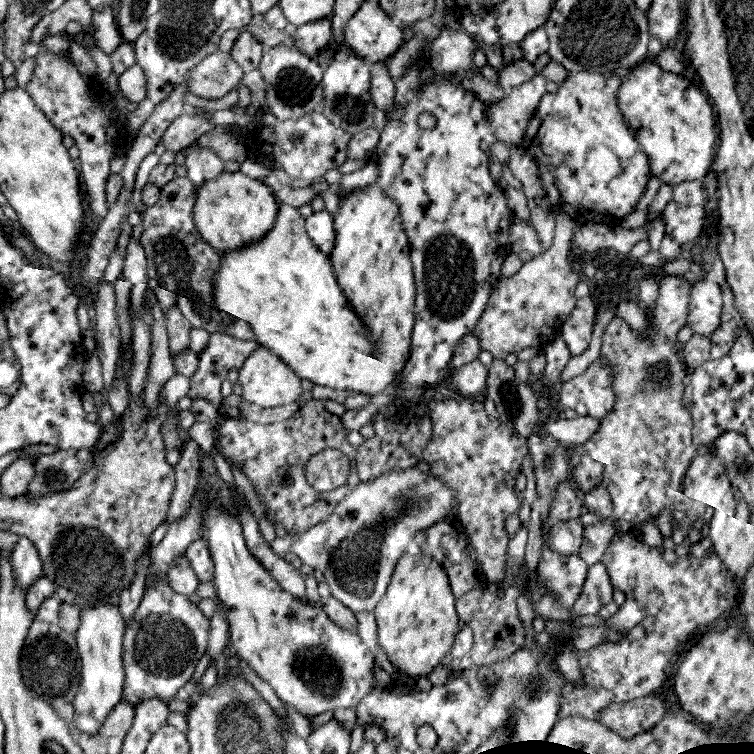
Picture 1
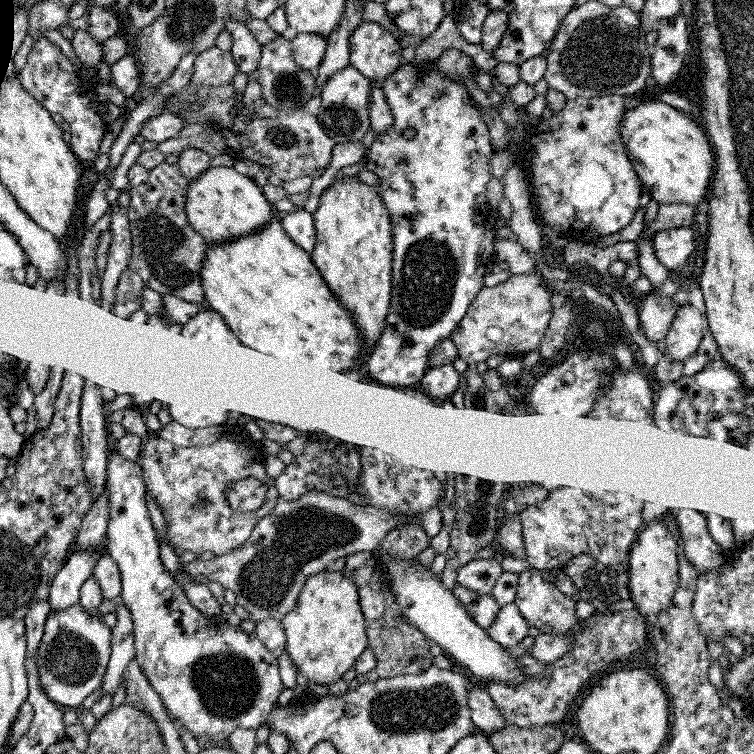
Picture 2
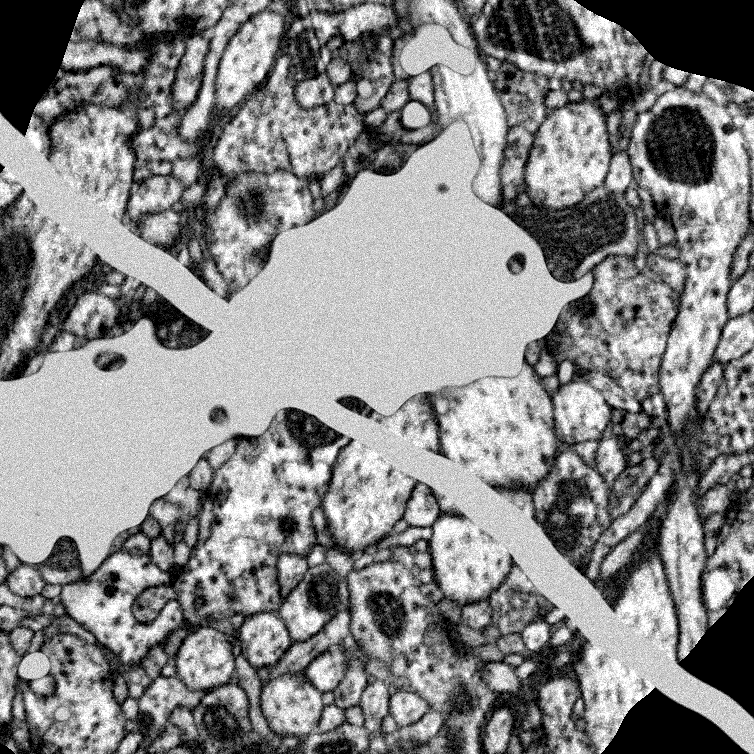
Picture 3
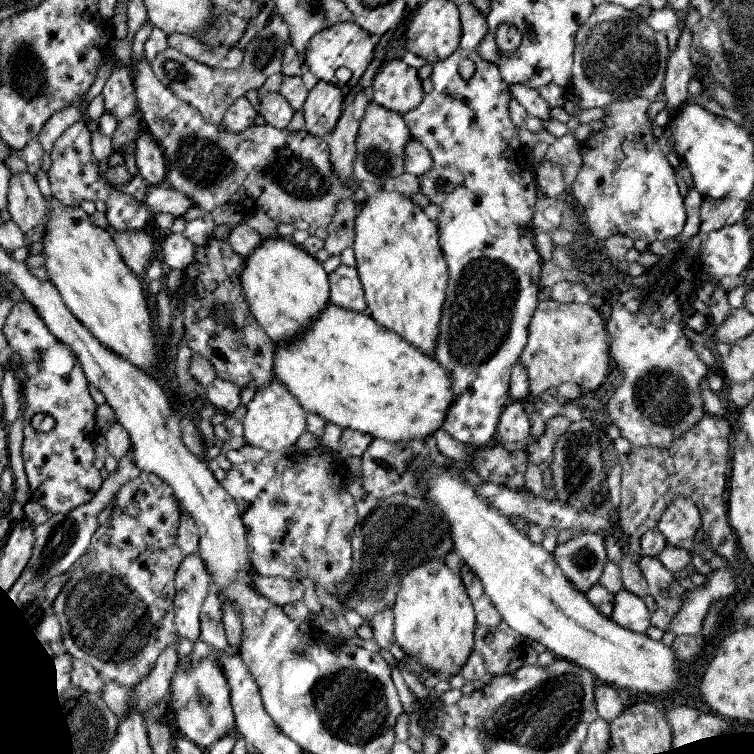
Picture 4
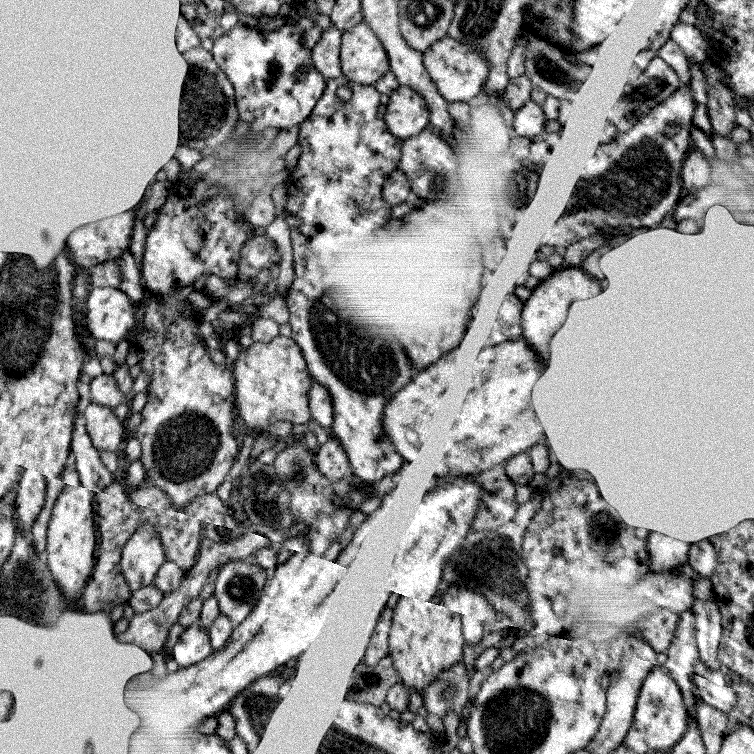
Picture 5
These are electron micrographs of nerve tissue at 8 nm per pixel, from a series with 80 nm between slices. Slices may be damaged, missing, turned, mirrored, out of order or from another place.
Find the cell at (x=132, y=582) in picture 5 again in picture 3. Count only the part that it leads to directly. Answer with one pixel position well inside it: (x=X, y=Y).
(x=312, y=91)

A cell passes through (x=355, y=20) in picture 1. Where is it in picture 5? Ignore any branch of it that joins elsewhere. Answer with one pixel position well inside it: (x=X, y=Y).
(x=408, y=115)

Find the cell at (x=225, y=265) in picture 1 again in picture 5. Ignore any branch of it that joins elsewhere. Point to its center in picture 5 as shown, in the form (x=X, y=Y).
(x=500, y=401)

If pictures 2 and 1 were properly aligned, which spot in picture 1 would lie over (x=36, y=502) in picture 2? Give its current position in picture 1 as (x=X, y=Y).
(x=117, y=491)

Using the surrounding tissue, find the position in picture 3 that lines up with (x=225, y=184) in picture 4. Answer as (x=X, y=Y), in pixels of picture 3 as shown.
(x=456, y=664)

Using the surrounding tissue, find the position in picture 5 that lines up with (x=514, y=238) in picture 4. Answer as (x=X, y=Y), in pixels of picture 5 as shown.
(x=309, y=270)

